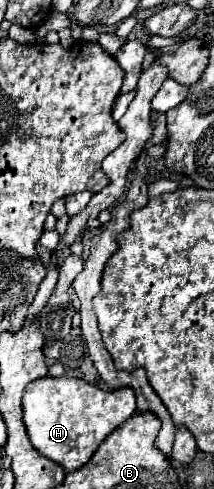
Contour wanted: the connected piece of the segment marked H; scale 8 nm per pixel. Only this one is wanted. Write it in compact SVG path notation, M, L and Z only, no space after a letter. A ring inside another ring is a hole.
M62 376L62 378L40 378L24 390L24 424L32 446L46 458L54 460L66 472L82 468L96 448L112 434L124 420L136 412L136 398L132 388L120 388L104 392L84 380Z

